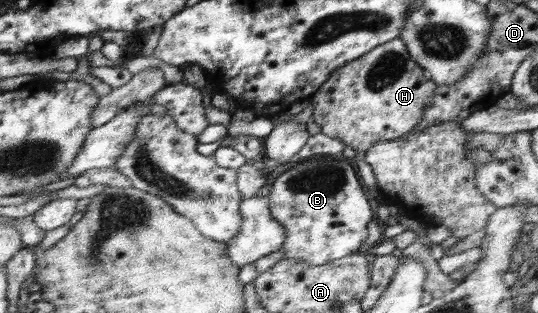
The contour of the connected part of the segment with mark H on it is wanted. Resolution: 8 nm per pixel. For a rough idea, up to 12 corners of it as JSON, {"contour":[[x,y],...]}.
{"contour":[[394,39],[316,91],[311,121],[355,151],[415,130],[435,82]]}

